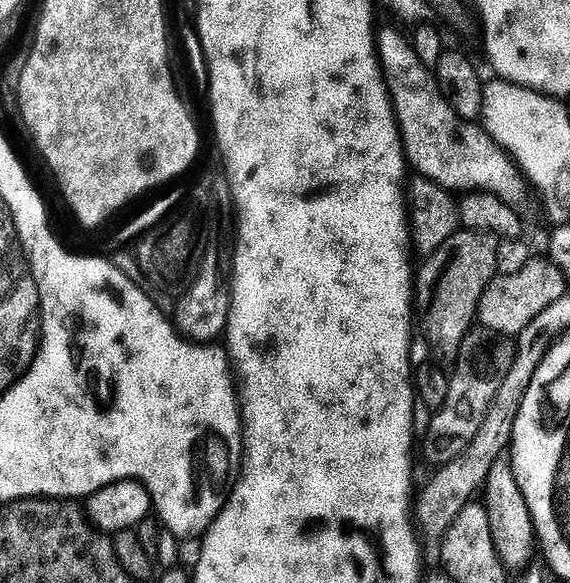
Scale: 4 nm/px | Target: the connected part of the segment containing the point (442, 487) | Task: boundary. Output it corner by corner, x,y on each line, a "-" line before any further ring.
529,329
518,334
516,338
518,353
516,349
510,362
510,368
506,370
502,385
498,388
494,406
488,411
476,439
472,439
472,443
460,456
439,468
438,474
423,487
422,494
419,497
417,494
412,513
423,538
426,536
434,543
441,542
442,538
446,536
446,532
452,527
452,523
456,523
460,511
464,511
466,506
477,498
474,497
477,493
479,496
480,490
485,486
494,466
494,461
500,459
511,448
514,440
514,420
518,417
522,400
534,378
536,367
542,361
544,349
543,346
538,346
538,343
540,343
540,337

